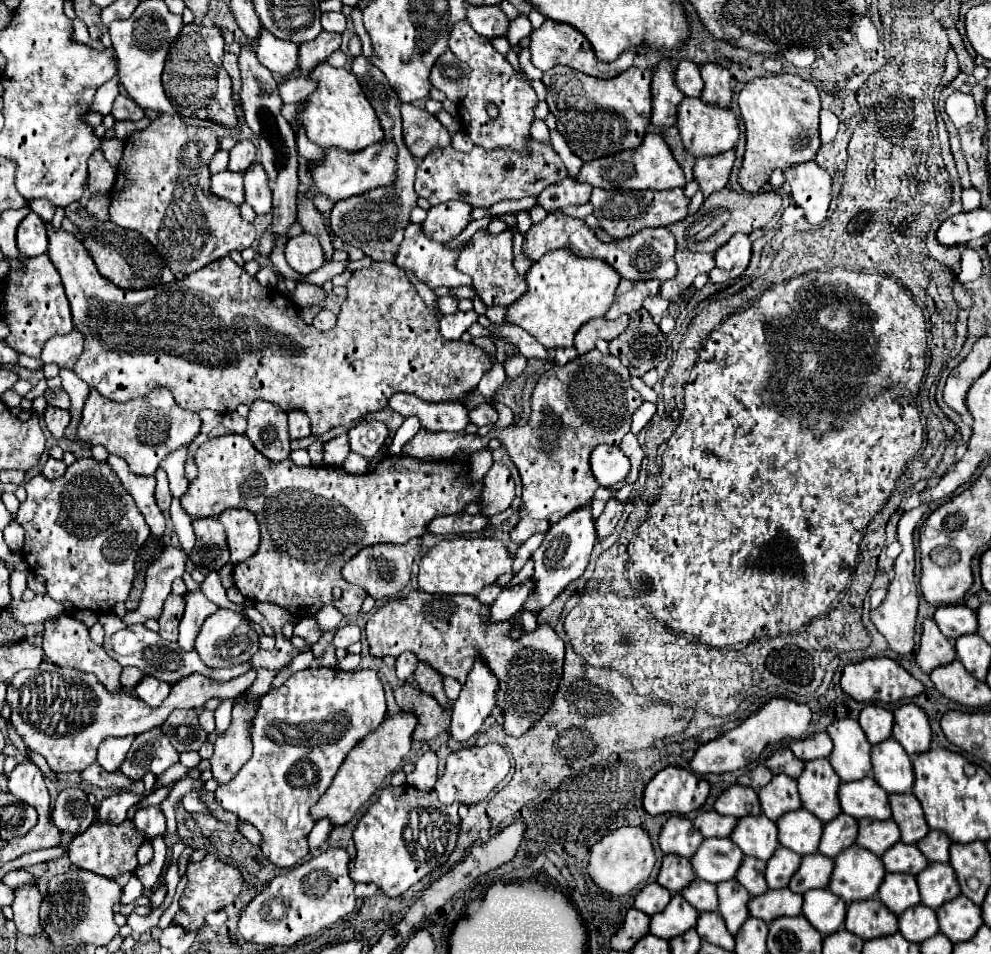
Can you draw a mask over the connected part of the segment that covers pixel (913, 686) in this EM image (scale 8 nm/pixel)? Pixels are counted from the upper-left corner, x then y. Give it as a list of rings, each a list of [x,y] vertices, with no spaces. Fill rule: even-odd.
[[[865,659],[855,665],[847,665],[841,675],[841,689],[853,697],[855,701],[899,701],[899,699],[911,699],[917,693],[921,693],[925,687],[921,681],[917,681],[913,675],[909,675],[897,661],[893,659]]]

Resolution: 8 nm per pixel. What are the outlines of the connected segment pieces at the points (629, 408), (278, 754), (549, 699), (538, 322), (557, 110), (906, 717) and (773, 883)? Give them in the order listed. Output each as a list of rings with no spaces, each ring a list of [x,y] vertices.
[[[597,349],[587,355],[577,355],[567,365],[551,365],[531,395],[531,419],[523,427],[505,427],[487,433],[485,437],[469,435],[465,431],[427,431],[419,429],[417,435],[403,445],[403,453],[441,461],[451,459],[457,451],[475,453],[487,447],[489,439],[497,437],[505,443],[507,453],[519,469],[523,483],[521,519],[511,531],[515,543],[525,543],[535,533],[545,533],[555,521],[589,503],[599,483],[595,481],[589,465],[589,455],[597,445],[619,445],[623,435],[631,429],[631,417],[643,403],[641,395],[631,387],[631,373],[613,355],[601,355]]]
[[[311,667],[293,673],[283,687],[259,697],[255,717],[251,719],[253,757],[227,785],[219,785],[215,791],[217,805],[261,831],[261,849],[271,863],[279,867],[295,867],[305,855],[309,855],[307,837],[315,827],[315,819],[311,819],[311,807],[329,789],[347,753],[367,733],[379,727],[379,723],[385,719],[385,711],[383,685],[373,669],[341,671],[331,667]]]
[[[411,591],[403,599],[387,601],[369,617],[365,627],[365,635],[371,647],[369,651],[375,657],[387,657],[387,655],[399,657],[403,651],[411,651],[419,661],[433,665],[445,677],[455,677],[461,685],[467,681],[467,675],[475,663],[475,657],[481,657],[483,661],[487,661],[487,667],[499,681],[499,687],[495,691],[495,701],[497,701],[497,707],[503,711],[503,719],[505,719],[503,729],[511,737],[521,737],[547,713],[547,709],[555,699],[555,693],[563,675],[565,643],[549,623],[541,623],[537,625],[535,631],[531,633],[523,631],[519,639],[511,639],[507,633],[511,633],[511,627],[515,625],[513,619],[491,623],[487,619],[487,611],[489,611],[489,605],[481,603],[477,597],[471,597],[471,595],[431,595],[423,591]]]
[[[559,249],[535,261],[527,271],[525,281],[529,289],[509,305],[507,321],[529,331],[543,347],[571,347],[573,337],[583,323],[603,317],[609,311],[621,275],[601,259],[583,259],[571,249]]]
[[[555,65],[543,75],[547,105],[557,119],[557,131],[569,149],[583,161],[637,149],[651,125],[651,69],[629,67],[613,79],[597,79],[565,65]]]
[[[905,703],[895,709],[893,737],[903,745],[907,755],[921,755],[931,747],[931,725],[927,715],[915,703]]]
[[[779,847],[775,855],[767,861],[765,877],[767,877],[769,889],[785,889],[791,877],[795,875],[795,871],[799,869],[799,865],[801,865],[801,855],[797,855],[791,849]]]

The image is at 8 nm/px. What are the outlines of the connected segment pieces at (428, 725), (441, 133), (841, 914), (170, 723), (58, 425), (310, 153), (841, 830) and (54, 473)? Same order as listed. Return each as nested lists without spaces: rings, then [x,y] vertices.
[[[403,685],[395,691],[395,699],[403,711],[413,711],[417,715],[419,723],[413,733],[415,741],[431,741],[447,731],[451,709],[443,709],[435,697],[411,685]]]
[[[403,103],[401,115],[403,115],[403,139],[415,157],[421,159],[435,147],[451,145],[449,131],[429,111]]]
[[[827,889],[807,891],[803,899],[803,915],[821,935],[831,935],[843,927],[847,913],[843,899],[831,895],[831,891]]]
[[[175,709],[161,727],[179,753],[199,751],[199,747],[207,741],[207,731],[199,727],[197,709]]]
[[[47,407],[45,415],[43,415],[43,421],[45,421],[47,429],[53,433],[53,437],[61,439],[69,421],[71,421],[71,415],[69,415],[69,411],[63,411],[59,407]]]
[[[303,129],[297,133],[297,149],[299,149],[299,155],[303,155],[307,161],[315,161],[323,155],[323,149],[319,149],[315,143],[311,143]]]
[[[845,813],[837,815],[833,821],[829,821],[823,827],[819,851],[833,859],[835,855],[843,853],[847,847],[855,845],[857,831],[859,831],[859,823],[851,815],[845,815]]]
[[[49,457],[49,461],[45,463],[45,467],[43,467],[41,473],[43,473],[47,479],[57,479],[57,477],[61,477],[61,475],[65,473],[65,469],[67,469],[67,465],[65,465],[63,461],[57,461],[57,459]]]

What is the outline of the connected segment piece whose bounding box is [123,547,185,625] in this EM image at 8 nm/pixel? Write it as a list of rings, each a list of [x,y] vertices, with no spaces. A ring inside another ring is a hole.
[[[167,547],[161,557],[147,569],[145,591],[135,611],[123,617],[123,623],[145,623],[147,619],[159,619],[163,603],[171,593],[171,583],[185,573],[185,551]]]

